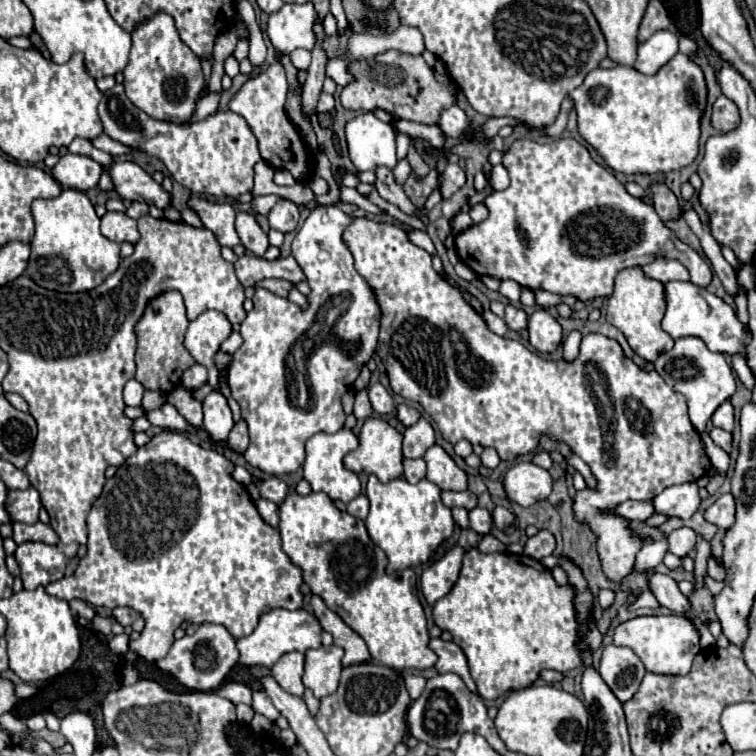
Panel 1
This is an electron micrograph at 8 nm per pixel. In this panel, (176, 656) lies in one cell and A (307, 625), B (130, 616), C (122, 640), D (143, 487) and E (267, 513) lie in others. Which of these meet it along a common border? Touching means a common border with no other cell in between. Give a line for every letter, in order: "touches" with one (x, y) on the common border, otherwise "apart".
A: touches (237, 651)
B: apart
C: apart
D: touches (219, 624)
E: apart

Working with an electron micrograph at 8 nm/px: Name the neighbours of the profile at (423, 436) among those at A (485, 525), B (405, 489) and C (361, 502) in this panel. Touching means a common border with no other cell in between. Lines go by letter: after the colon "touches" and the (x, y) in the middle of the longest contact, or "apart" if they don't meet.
A: apart
B: apart
C: apart

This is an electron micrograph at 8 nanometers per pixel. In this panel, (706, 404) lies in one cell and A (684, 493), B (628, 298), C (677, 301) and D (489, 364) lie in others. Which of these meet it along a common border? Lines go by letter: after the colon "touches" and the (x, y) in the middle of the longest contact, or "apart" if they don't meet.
A: apart
B: touches (665, 351)
C: touches (703, 342)
D: touches (683, 396)

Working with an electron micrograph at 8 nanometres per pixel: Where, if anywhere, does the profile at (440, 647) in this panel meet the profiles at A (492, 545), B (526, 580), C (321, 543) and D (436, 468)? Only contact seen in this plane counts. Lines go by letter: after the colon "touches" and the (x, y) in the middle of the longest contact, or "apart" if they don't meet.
A: apart
B: touches (467, 663)
C: touches (433, 652)
D: apart

